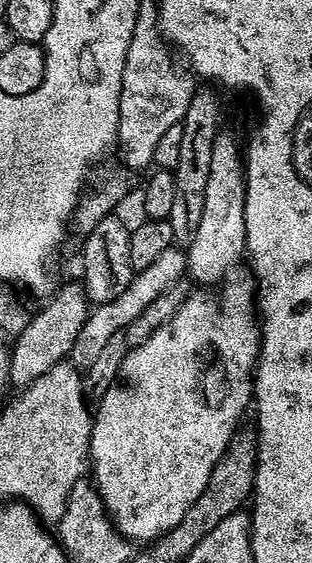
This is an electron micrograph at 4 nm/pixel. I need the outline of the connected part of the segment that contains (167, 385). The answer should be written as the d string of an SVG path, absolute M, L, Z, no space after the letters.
M231 277L229 280L223 281L221 283L220 289L222 291L219 294L210 294L214 292L202 292L206 294L197 294L197 292L191 292L188 294L187 298L175 314L169 319L163 326L156 328L152 332L152 336L149 336L148 340L144 344L139 346L129 347L127 355L124 356L124 362L120 365L120 370L118 374L117 382L112 385L104 394L102 395L100 401L96 406L96 415L94 419L94 428L92 430L92 436L90 437L90 464L89 469L92 471L92 483L95 489L98 490L99 496L102 497L103 504L106 506L106 509L109 511L110 518L113 519L113 524L115 528L125 537L126 539L133 540L138 544L149 544L157 538L161 538L162 535L167 534L172 528L176 528L180 524L180 520L184 520L184 512L188 512L188 508L192 508L192 504L196 504L196 500L200 497L200 492L204 492L204 484L208 484L208 476L212 476L212 468L216 468L216 464L220 460L220 456L228 448L228 444L232 440L234 431L239 425L238 422L242 418L242 413L246 409L251 409L252 399L254 397L254 368L258 365L258 350L262 346L262 328L260 325L260 311L256 305L256 286L249 277L246 278L234 278Z

